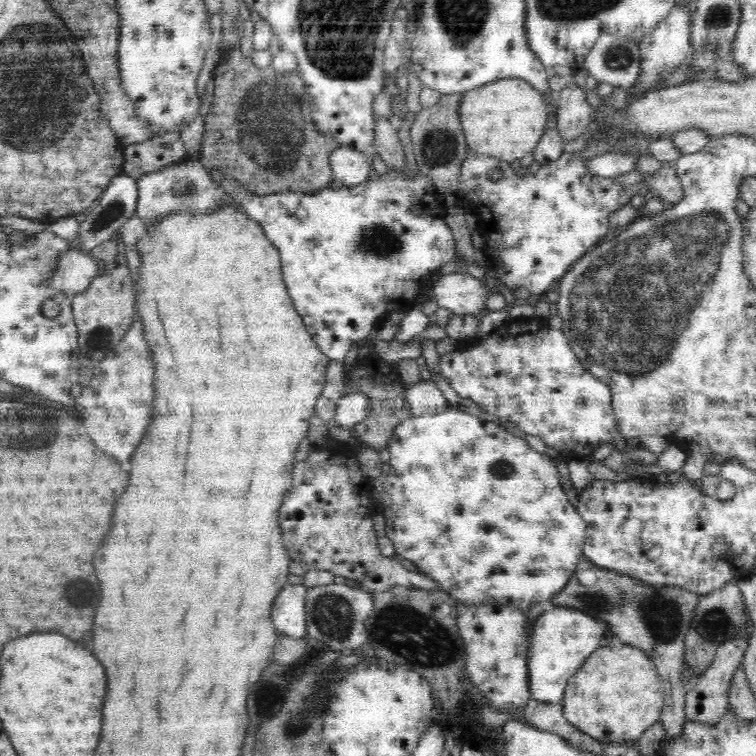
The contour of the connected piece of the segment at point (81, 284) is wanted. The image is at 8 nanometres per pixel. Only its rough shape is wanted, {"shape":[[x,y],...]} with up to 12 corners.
{"shape":[[86,251],[60,254],[47,286],[73,296],[99,272]]}

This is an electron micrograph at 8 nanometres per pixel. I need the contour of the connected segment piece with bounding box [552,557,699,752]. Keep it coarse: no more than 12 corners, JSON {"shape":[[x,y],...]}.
{"shape":[[596,566],[552,601],[608,625],[615,643],[644,650],[662,680],[665,729],[678,736],[682,670],[696,593],[656,588]]}

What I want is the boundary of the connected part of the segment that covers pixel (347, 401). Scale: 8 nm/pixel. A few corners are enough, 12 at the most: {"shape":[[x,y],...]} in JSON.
{"shape":[[346,393],[334,421],[354,429],[371,414],[365,393]]}

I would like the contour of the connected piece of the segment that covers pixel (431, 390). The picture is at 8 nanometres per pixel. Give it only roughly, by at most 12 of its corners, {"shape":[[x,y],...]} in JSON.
{"shape":[[428,377],[405,388],[412,417],[449,407]]}

